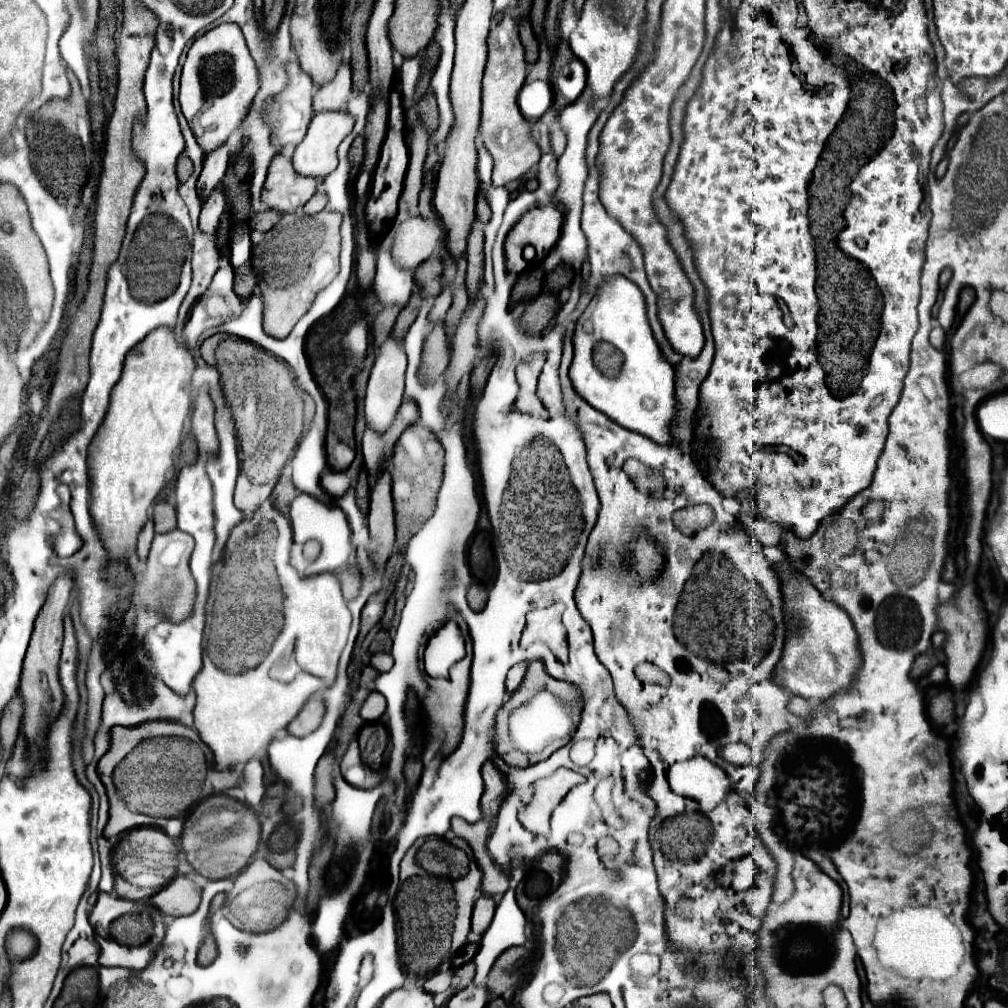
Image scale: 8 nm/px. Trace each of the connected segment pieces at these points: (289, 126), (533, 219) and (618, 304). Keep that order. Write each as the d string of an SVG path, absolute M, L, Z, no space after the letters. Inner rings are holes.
M293 59L289 65L287 65L287 73L289 73L289 85L287 85L287 91L283 91L283 95L279 95L279 99L269 99L267 101L267 119L271 121L273 125L273 135L271 135L271 141L275 145L281 147L281 153L289 155L289 149L291 145L297 147L303 137L305 137L305 131L313 119L313 93L315 93L315 83L311 81L311 77L301 69L299 61Z
M549 201L545 207L529 209L521 217L521 221L513 227L505 243L509 271L521 273L529 267L529 261L523 257L523 249L527 245L541 251L543 261L561 235L561 223L563 223L563 211L557 201Z
M607 279L603 287L599 287L595 299L583 311L575 327L575 357L569 369L569 377L575 385L575 391L597 411L605 413L609 419L619 423L625 429L641 433L659 445L675 445L673 437L673 421L679 411L679 403L675 399L675 367L663 357L649 319L647 305L641 289L629 279ZM599 341L607 341L617 345L625 355L623 371L615 379L607 379L599 375L599 369L593 365L593 345Z

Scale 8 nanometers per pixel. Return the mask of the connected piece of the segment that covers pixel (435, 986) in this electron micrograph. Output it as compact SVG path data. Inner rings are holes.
M451 969L439 971L439 973L435 973L433 977L429 977L429 979L427 979L427 983L425 983L425 991L427 991L427 993L437 995L437 993L441 993L441 991L449 989L451 979L453 979L453 971L451 971Z

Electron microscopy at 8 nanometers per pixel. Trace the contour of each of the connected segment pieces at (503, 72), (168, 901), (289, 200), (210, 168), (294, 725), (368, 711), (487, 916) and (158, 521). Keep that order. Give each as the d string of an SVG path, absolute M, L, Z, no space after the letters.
M505 9L503 19L489 33L489 59L483 75L483 115L481 115L481 137L487 151L495 159L493 183L507 185L523 177L533 165L541 159L541 149L531 135L531 123L521 115L517 107L519 89L527 77L525 49L519 39L517 19L511 15L511 9Z
M177 875L167 887L159 891L159 895L151 897L151 903L155 903L155 907L159 907L165 915L191 915L201 903L201 887L191 879Z
M279 153L269 167L263 189L263 203L269 209L277 209L281 213L297 213L315 195L317 185L317 177L299 175L293 169L291 159Z
M227 143L213 149L203 163L203 171L199 177L199 191L203 191L203 201L211 195L211 191L221 183L229 165L229 147Z
M311 697L307 701L307 705L303 707L303 711L289 723L289 733L295 735L295 737L303 737L303 735L309 735L311 731L315 731L321 723L325 715L325 703L321 697Z
M371 693L367 697L363 709L361 709L361 717L365 721L375 721L375 719L379 719L383 715L383 711L385 711L385 699L383 699L383 695Z
M481 895L477 901L475 901L475 907L473 907L473 919L471 919L471 929L473 933L483 933L491 919L493 919L493 911L495 911L495 899L491 899L491 895Z
M157 503L153 507L153 519L157 533L169 533L177 527L177 513L175 507L169 503Z

